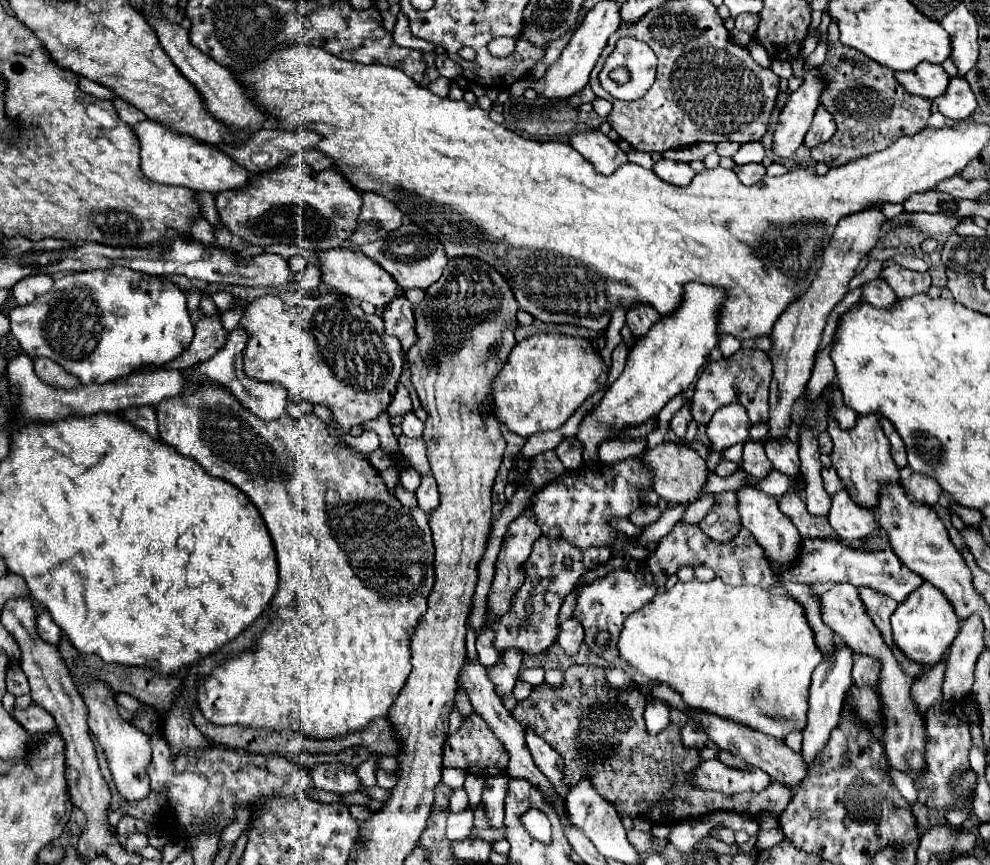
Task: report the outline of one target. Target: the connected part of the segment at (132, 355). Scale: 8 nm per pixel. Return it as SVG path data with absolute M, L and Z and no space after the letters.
M126 267L58 277L48 293L26 307L12 307L8 317L12 321L12 335L28 357L48 357L56 361L70 375L78 377L82 385L102 385L124 379L140 369L162 369L166 363L180 357L194 337L194 325L186 311L186 293L172 281L162 281Z

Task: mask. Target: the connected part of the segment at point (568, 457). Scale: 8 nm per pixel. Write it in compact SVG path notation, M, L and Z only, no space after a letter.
M566 437L556 447L556 455L560 457L566 469L576 469L578 465L582 465L582 451L584 445L576 437Z

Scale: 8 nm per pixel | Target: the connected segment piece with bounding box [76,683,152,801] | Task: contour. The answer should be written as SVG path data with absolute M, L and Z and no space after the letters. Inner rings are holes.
M94 683L94 685L76 685L80 695L84 697L84 703L90 711L88 715L88 725L90 731L94 733L94 737L98 739L100 747L104 749L104 755L108 759L114 783L118 793L126 799L126 801L140 801L150 793L150 781L146 775L146 767L150 763L150 741L148 737L136 729L132 723L124 721L118 715L116 703L114 703L114 693L108 691L108 687L104 687L102 683Z

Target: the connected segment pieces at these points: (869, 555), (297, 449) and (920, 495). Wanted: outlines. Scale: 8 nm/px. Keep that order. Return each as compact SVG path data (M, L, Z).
M804 539L802 541L802 553L796 561L796 567L782 573L778 579L784 581L796 581L796 583L824 583L824 581L836 581L836 583L852 583L854 587L866 585L876 591L882 591L884 595L890 595L894 601L902 603L912 591L916 591L924 579L920 579L918 573L912 573L896 555L892 549L884 551L864 551L846 547L840 541L832 539Z
M204 381L204 385L202 383L194 385L194 389L186 391L184 395L186 397L172 397L168 401L162 401L156 407L162 441L172 445L180 455L196 459L198 465L206 469L210 475L236 485L252 499L262 519L266 521L266 527L274 541L276 555L278 555L278 571L280 571L276 601L272 601L274 613L270 615L270 625L262 631L252 651L244 651L238 657L228 659L200 683L198 709L208 721L216 725L244 725L252 729L272 729L272 731L282 731L282 729L302 731L306 737L318 739L318 741L356 733L376 717L386 717L412 669L412 661L410 661L412 633L428 609L428 595L434 587L434 545L432 545L428 515L422 509L408 509L396 497L392 497L384 481L380 479L378 471L364 459L364 455L356 453L354 449L340 449L336 441L328 435L326 423L314 413L302 415L300 419L284 417L278 421L262 421L254 417L248 409L244 409L226 389L210 381Z
M912 467L900 469L900 483L904 487L904 493L910 501L914 503L924 503L924 505L936 505L938 497L942 493L940 485L922 473L916 473Z

